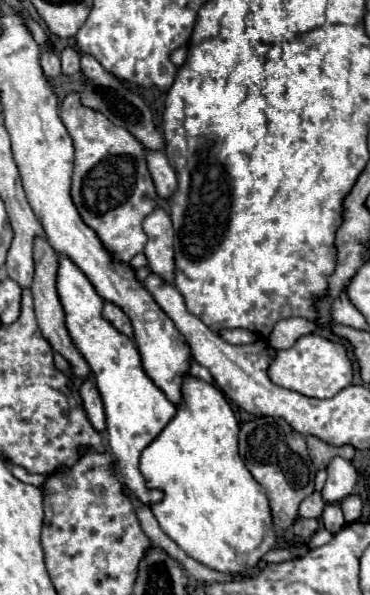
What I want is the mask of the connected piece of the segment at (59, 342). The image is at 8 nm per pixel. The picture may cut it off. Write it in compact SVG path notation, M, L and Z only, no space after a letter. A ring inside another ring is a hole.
M41 236L35 238L33 242L33 254L35 254L35 280L33 280L33 286L31 286L31 292L33 292L33 300L35 300L35 314L37 314L37 322L39 322L39 328L43 332L43 336L47 338L47 342L51 344L51 348L59 354L63 354L71 368L73 368L73 374L75 376L89 376L91 370L89 370L89 364L85 362L85 358L81 356L81 352L75 348L69 332L67 332L67 326L65 326L65 312L63 312L63 306L61 306L61 300L59 300L59 294L57 294L57 270L59 270L59 256L57 252L49 246L49 242Z

